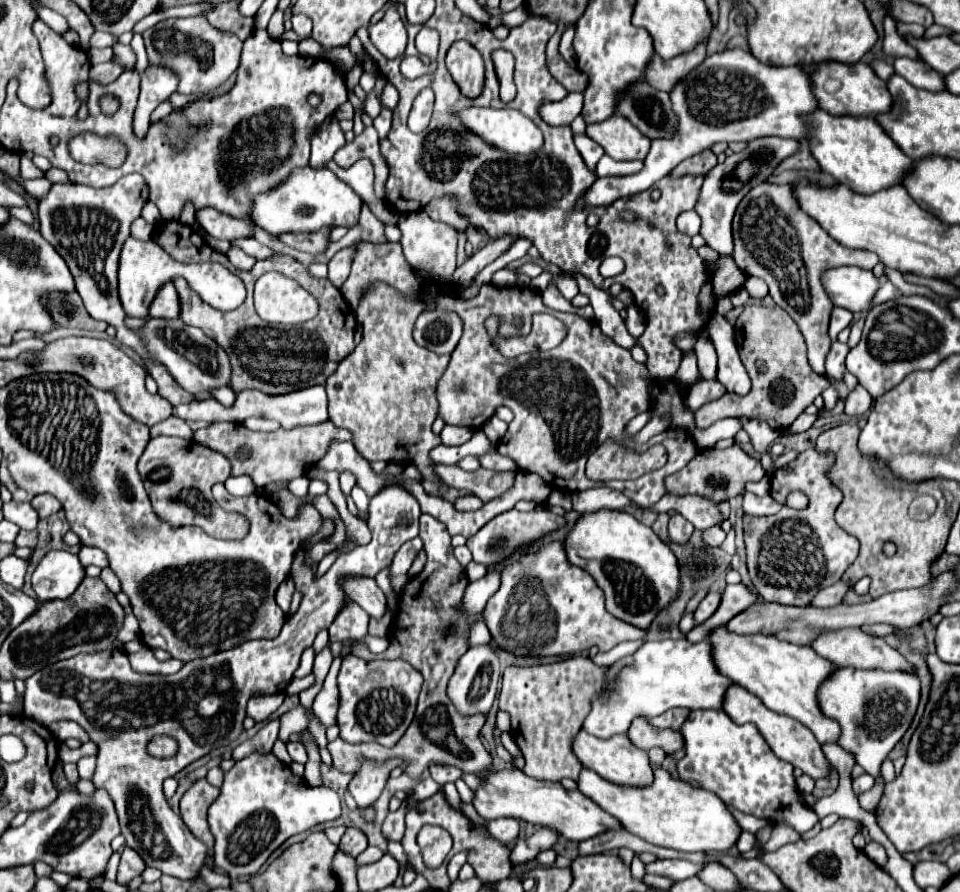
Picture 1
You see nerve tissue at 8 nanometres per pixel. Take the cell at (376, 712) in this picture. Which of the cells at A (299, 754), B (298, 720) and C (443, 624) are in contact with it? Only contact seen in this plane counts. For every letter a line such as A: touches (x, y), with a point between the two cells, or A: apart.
A: apart
B: apart
C: touches (416, 703)

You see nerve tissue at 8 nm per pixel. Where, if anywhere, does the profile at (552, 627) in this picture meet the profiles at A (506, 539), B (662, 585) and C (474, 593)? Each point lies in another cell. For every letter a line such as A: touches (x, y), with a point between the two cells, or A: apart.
A: touches (510, 556)
B: touches (601, 590)
C: touches (496, 591)

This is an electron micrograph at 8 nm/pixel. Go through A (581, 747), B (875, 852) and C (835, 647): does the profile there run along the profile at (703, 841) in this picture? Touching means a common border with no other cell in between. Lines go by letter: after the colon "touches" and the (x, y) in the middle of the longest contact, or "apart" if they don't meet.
A: touches (620, 783)
B: apart
C: apart

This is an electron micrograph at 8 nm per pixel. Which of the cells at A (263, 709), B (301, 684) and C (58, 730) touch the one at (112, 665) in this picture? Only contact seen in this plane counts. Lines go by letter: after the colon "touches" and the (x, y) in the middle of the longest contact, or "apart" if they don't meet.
A: touches (260, 694)
B: touches (288, 684)
C: touches (78, 724)

